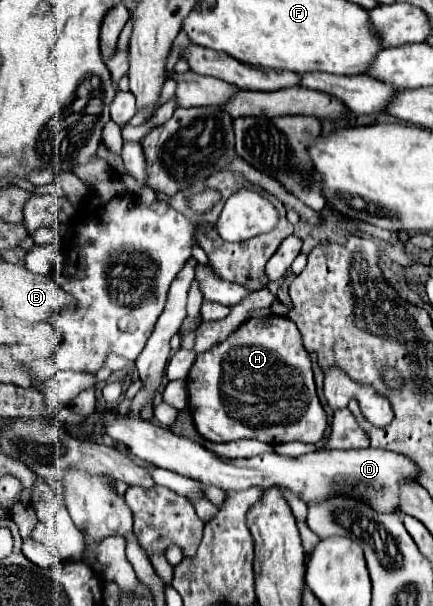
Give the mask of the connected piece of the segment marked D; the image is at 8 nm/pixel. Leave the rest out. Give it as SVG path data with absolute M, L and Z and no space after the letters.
M107 411L103 417L103 429L105 433L123 443L131 453L147 463L153 463L157 467L175 471L179 475L199 479L205 485L221 487L223 491L241 491L251 485L283 485L291 491L295 491L305 503L309 501L323 501L329 495L347 495L367 501L373 509L389 513L397 511L397 481L399 479L415 479L417 469L411 459L383 449L321 449L315 453L301 455L297 459L283 457L277 453L265 453L251 459L225 459L215 455L213 451L207 451L203 445L193 443L187 437L179 437L171 433L169 429L163 429L161 425L155 425L153 421L145 421L141 417L129 417Z

